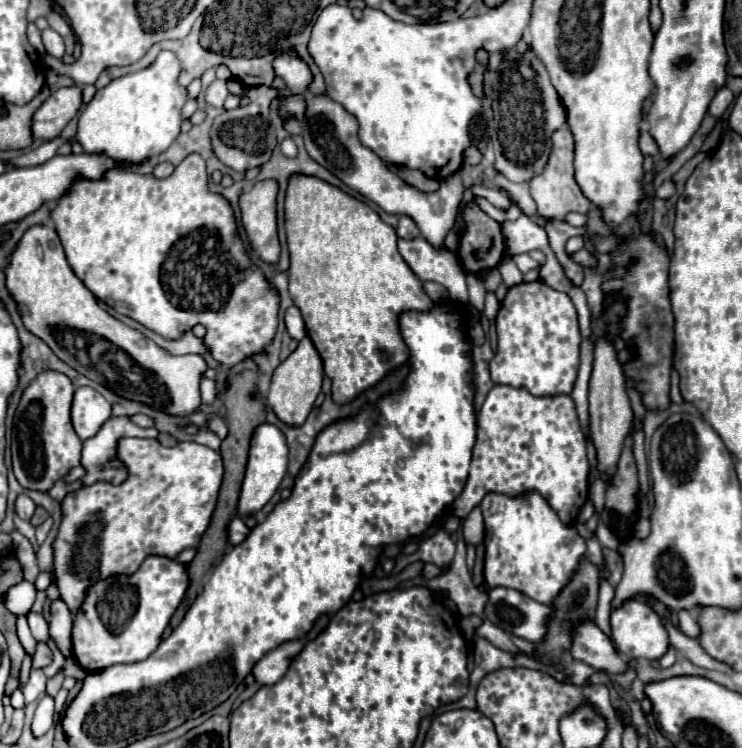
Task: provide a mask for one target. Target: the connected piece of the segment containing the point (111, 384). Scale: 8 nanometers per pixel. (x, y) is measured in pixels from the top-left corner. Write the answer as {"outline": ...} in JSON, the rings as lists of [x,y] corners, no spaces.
{"outline":[[[51,225],[31,227],[7,267],[7,289],[17,301],[25,327],[87,379],[107,385],[119,397],[145,403],[167,415],[187,417],[201,409],[199,383],[207,369],[201,355],[171,355],[137,329],[99,307],[93,293],[69,269]]]}

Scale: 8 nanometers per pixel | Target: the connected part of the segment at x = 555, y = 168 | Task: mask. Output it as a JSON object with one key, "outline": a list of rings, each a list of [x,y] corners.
{"outline":[[[567,127],[555,131],[553,133],[553,151],[551,151],[549,163],[545,167],[545,173],[537,175],[529,181],[531,195],[539,207],[537,213],[543,217],[563,219],[567,211],[589,211],[589,207],[591,207],[589,199],[581,193],[581,189],[573,177],[573,149],[575,149],[575,143],[573,143],[571,131],[567,131]]]}

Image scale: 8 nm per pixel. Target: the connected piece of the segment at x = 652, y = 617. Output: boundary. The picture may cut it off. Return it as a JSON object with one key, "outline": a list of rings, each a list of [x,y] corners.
{"outline":[[[629,599],[619,609],[611,613],[611,629],[615,633],[615,643],[619,651],[629,659],[645,659],[645,661],[657,661],[661,659],[669,649],[669,635],[661,621],[661,617],[643,601]]]}

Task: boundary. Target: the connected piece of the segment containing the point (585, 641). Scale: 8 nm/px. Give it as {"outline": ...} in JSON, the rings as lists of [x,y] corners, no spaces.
{"outline":[[[591,621],[573,629],[571,655],[607,673],[623,673],[627,669],[625,659],[621,659],[621,655],[613,649],[609,637]]]}

